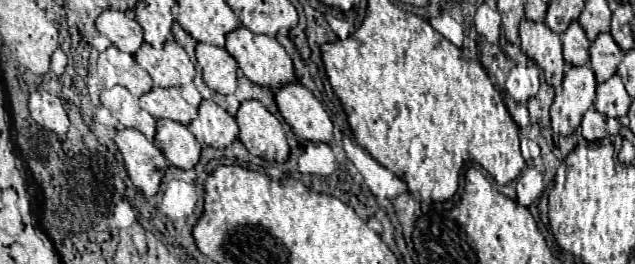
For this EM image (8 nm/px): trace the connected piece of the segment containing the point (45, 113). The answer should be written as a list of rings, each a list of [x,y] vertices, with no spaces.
[[[34,91],[30,93],[30,99],[28,99],[28,111],[30,111],[30,117],[40,127],[54,131],[60,137],[66,135],[70,121],[60,97],[50,95],[48,91]]]

